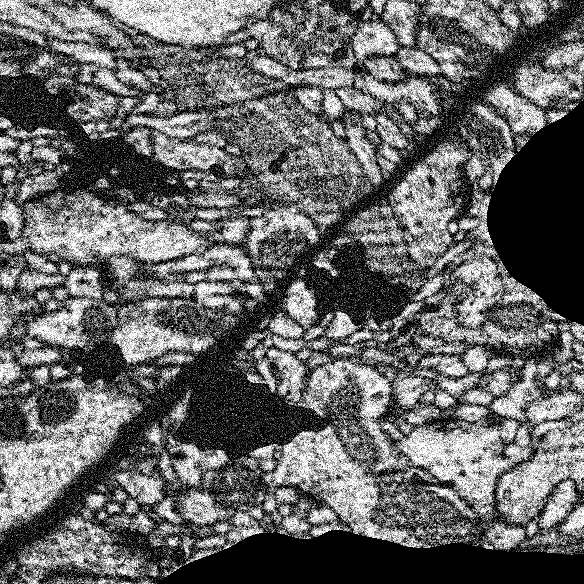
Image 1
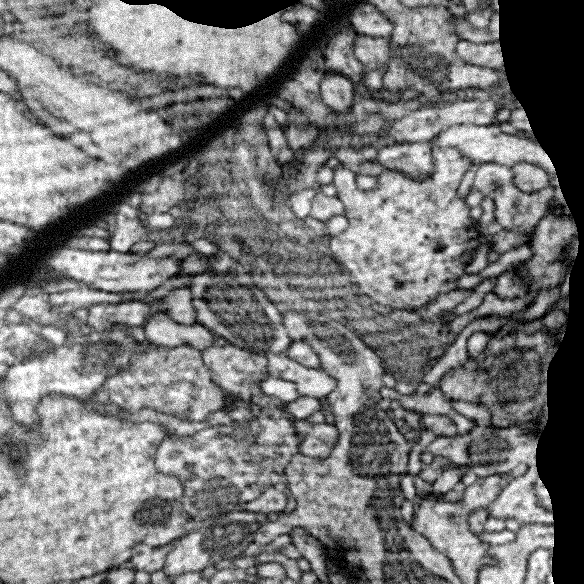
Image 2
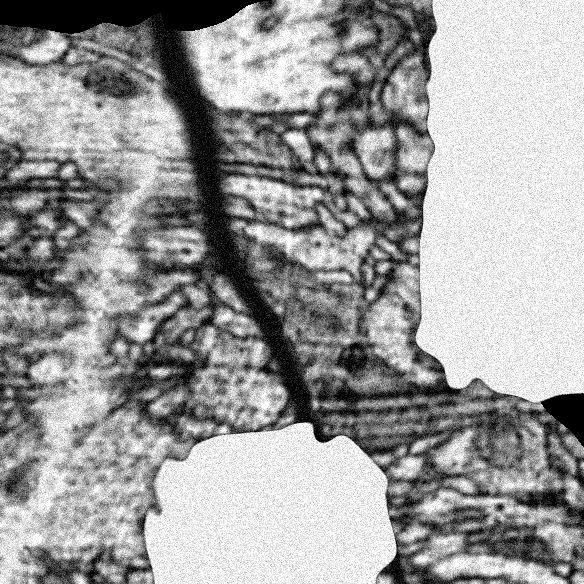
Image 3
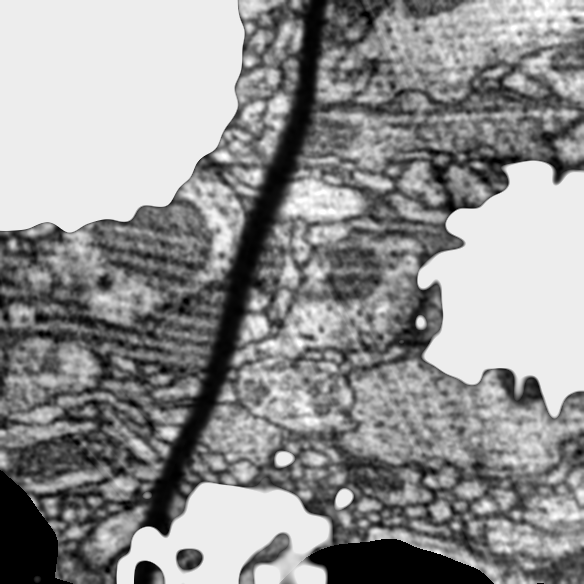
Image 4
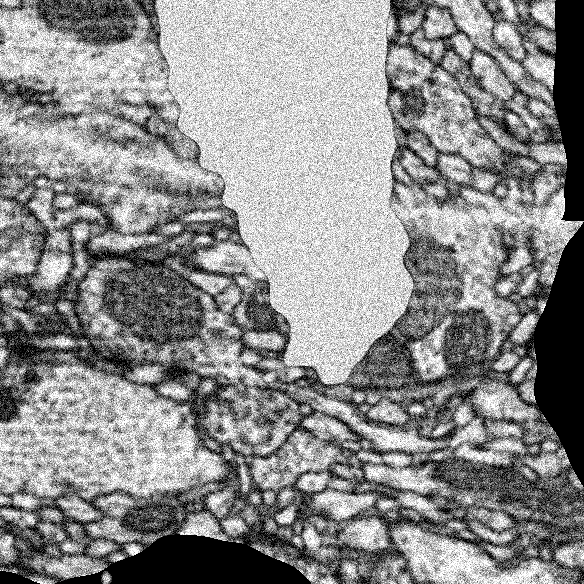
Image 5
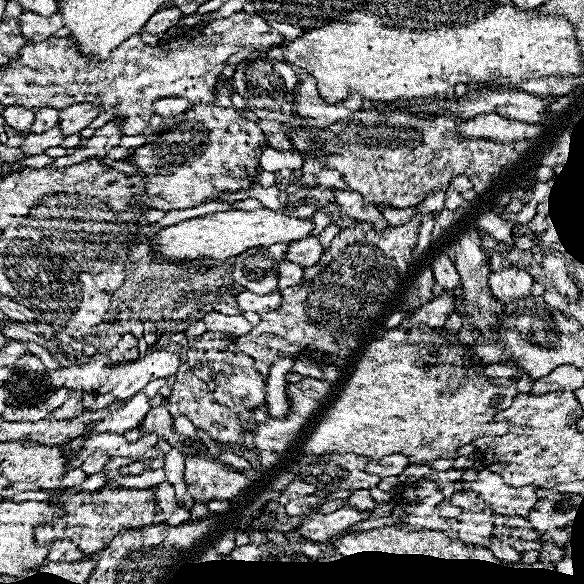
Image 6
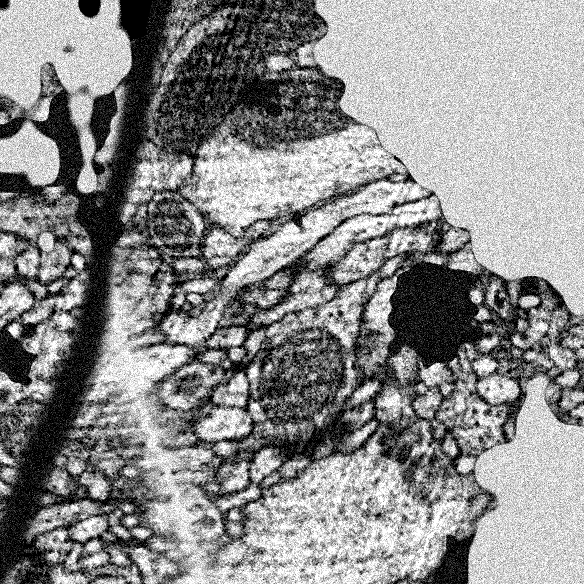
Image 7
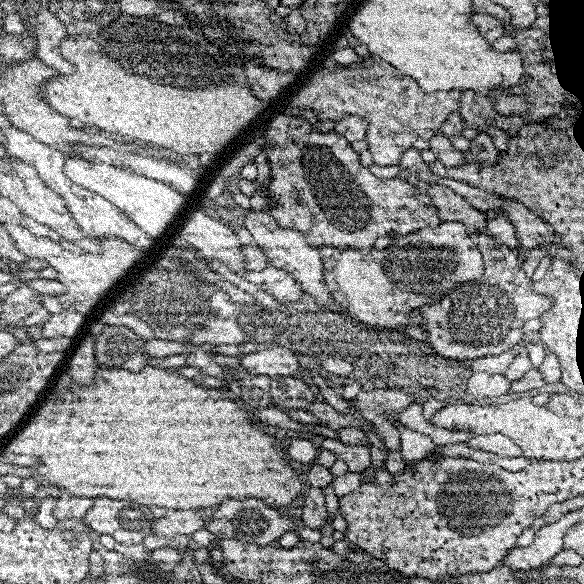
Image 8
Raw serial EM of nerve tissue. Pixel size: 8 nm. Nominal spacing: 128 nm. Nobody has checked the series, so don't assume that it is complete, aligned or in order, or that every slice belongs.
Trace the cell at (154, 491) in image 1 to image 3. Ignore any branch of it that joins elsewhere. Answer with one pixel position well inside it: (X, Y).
(116, 575)

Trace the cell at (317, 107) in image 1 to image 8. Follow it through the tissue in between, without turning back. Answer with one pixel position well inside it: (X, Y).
(354, 129)

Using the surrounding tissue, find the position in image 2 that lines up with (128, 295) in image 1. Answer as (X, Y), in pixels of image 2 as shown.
(74, 321)

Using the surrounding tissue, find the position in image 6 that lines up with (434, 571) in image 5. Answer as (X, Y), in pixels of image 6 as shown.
(32, 536)

